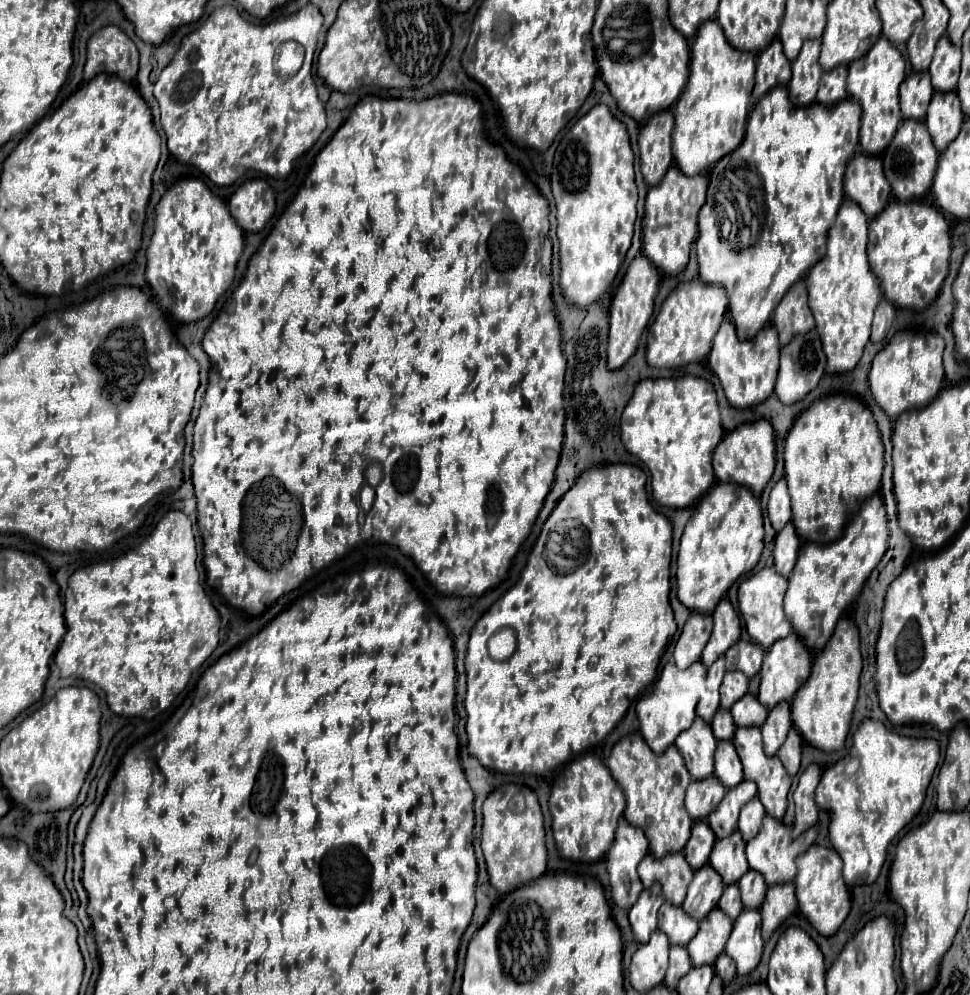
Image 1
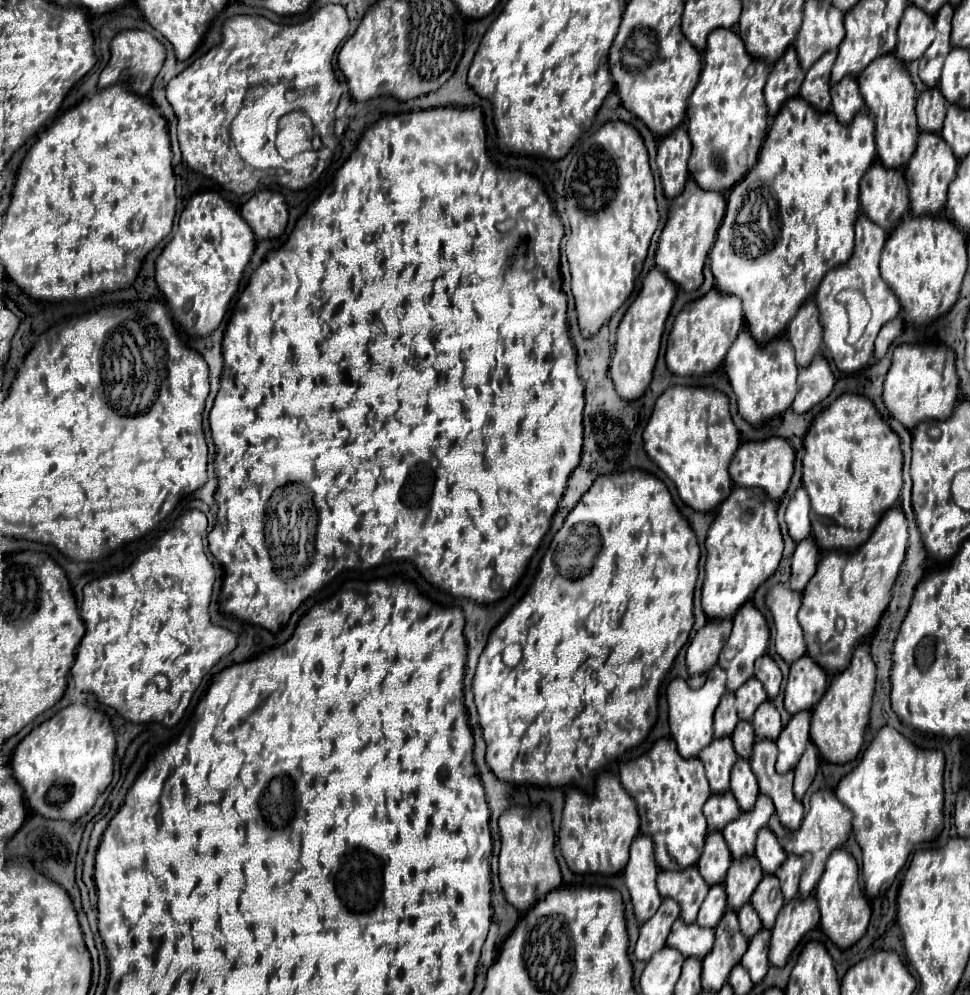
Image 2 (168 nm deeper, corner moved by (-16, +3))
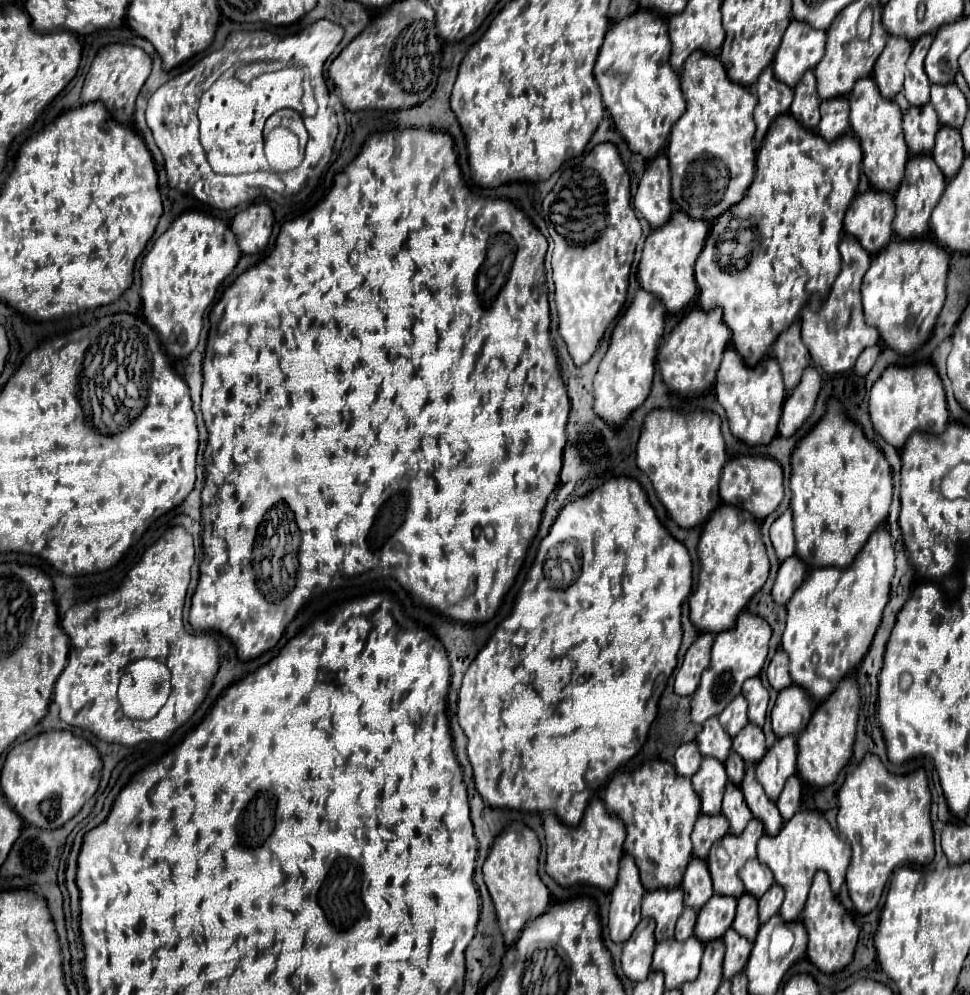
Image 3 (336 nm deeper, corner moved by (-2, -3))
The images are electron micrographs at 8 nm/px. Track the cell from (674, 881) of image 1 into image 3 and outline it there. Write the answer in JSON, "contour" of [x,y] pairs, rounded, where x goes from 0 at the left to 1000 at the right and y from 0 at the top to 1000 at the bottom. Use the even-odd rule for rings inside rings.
{"contour":[[[697,892],[668,894],[662,903],[662,921],[676,925],[676,947],[691,945],[705,915],[705,898]]]}

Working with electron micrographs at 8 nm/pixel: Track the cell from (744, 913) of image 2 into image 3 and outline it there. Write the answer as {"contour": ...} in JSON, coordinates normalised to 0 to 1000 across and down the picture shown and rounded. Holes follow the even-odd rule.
{"contour":[[[757,933],[748,935],[748,939],[744,941],[744,947],[748,951],[746,983],[755,983],[757,979],[767,975],[771,961],[773,961],[773,955],[775,955],[775,949],[769,943],[765,943]]]}

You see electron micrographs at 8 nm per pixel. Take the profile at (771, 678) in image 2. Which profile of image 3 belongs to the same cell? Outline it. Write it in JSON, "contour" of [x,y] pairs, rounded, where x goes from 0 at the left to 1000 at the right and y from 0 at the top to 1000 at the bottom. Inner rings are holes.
{"contour":[[[771,681],[765,689],[765,699],[771,704],[771,722],[775,728],[788,730],[788,722],[790,722],[790,712],[792,712],[792,693],[788,691],[786,683],[779,681]]]}

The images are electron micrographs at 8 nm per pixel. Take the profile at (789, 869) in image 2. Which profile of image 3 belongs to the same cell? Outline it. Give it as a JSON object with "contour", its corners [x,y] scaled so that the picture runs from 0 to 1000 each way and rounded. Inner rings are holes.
{"contour":[[[798,886],[794,890],[794,894],[784,903],[784,917],[781,919],[784,919],[784,927],[786,929],[804,917],[806,905],[808,905],[808,894],[806,894],[806,890],[802,890]]]}

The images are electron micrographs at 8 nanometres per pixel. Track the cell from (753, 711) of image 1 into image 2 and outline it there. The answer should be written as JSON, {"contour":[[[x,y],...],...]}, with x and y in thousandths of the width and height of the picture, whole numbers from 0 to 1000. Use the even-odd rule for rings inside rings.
{"contour":[[[790,704],[777,718],[777,724],[775,724],[775,730],[777,730],[777,736],[779,736],[779,742],[781,744],[800,744],[804,734],[806,734],[806,728],[804,728],[804,718],[802,714],[796,710],[794,704]]]}

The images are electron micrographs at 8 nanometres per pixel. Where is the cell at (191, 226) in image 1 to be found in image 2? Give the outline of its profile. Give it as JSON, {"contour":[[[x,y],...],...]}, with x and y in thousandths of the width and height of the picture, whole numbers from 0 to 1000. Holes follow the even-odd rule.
{"contour":[[[208,193],[194,201],[184,233],[161,261],[161,285],[179,322],[192,336],[214,338],[225,330],[237,299],[245,291],[262,245],[260,229],[225,193]]]}

